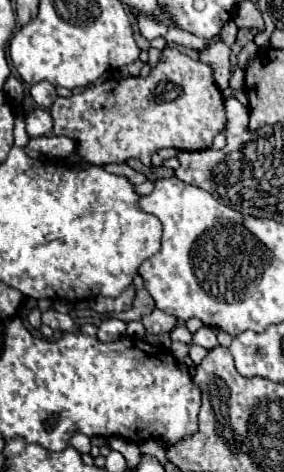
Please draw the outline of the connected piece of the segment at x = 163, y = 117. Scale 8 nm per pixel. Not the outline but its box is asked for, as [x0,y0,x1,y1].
[52,47,226,167]

